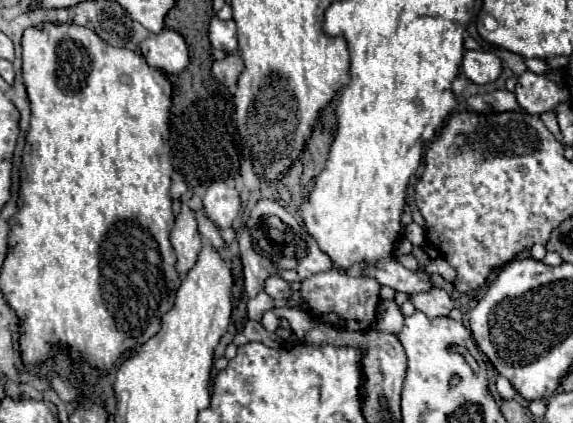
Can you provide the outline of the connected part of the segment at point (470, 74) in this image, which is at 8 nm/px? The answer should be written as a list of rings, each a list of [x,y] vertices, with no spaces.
[[[466,51],[462,61],[462,73],[476,85],[486,85],[496,81],[502,65],[500,59],[490,51]]]

